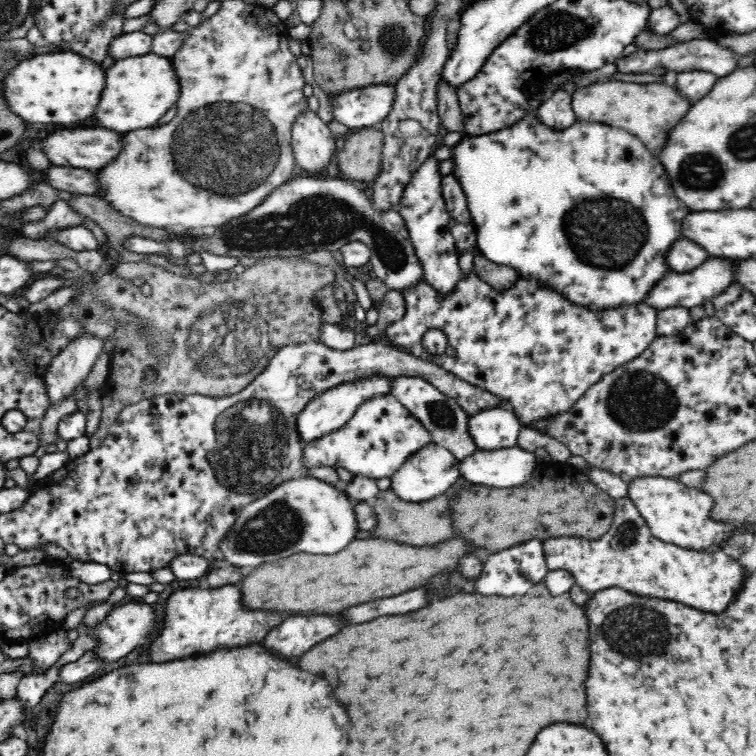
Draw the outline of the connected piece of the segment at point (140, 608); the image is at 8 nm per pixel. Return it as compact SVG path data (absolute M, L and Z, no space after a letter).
M131 602L114 607L93 630L102 642L96 657L104 662L120 660L144 644L156 628L156 614L148 603Z

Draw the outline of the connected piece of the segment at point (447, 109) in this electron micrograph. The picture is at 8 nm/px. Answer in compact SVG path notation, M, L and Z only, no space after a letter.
M442 77L438 79L436 86L436 103L439 118L444 121L447 131L462 133L462 111L456 95L456 87L450 86Z

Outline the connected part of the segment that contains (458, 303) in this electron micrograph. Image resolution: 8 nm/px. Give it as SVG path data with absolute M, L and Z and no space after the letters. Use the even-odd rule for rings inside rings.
M472 272L468 278L460 280L460 284L456 286L456 290L452 294L448 294L446 298L441 298L439 294L427 283L422 280L418 286L410 288L410 290L404 290L402 292L404 300L406 301L406 314L404 318L399 321L388 323L383 330L383 336L381 341L398 348L400 351L410 353L417 358L432 362L434 365L442 367L444 370L456 375L460 380L480 387L482 390L494 394L498 398L502 398L508 403L516 413L519 421L524 427L532 426L534 422L548 422L556 416L562 416L564 412L568 412L584 396L584 392L591 386L594 386L596 382L600 382L602 377L606 374L610 374L613 370L616 370L619 366L624 366L637 358L654 342L657 337L657 312L654 307L644 303L635 306L620 306L616 308L610 308L608 310L598 310L598 312L592 312L586 310L583 306L574 306L571 302L564 300L557 292L554 292L550 288L543 288L538 286L535 280L524 280L519 279L514 282L514 286L510 290L504 290L504 292L496 292L487 282L480 280L475 272ZM428 330L441 330L446 338L447 345L444 353L442 354L431 354L422 345L422 336L428 332Z

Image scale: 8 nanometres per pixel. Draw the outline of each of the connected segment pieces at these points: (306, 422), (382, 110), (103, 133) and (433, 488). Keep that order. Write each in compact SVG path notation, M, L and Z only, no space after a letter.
M371 374L370 377L360 377L325 390L320 396L313 398L300 414L298 414L296 428L303 442L314 441L342 428L352 415L368 400L380 396L392 395L392 379L382 374Z
M371 85L363 89L350 90L334 103L336 121L352 131L364 127L379 127L393 110L397 100L394 85Z
M74 128L74 130L62 130L52 134L48 140L44 140L42 151L49 159L51 165L75 167L76 169L102 170L110 166L124 150L122 134L116 130L104 130L104 128Z
M430 443L417 450L391 476L391 488L408 502L429 501L446 493L458 478L458 459L443 446Z

